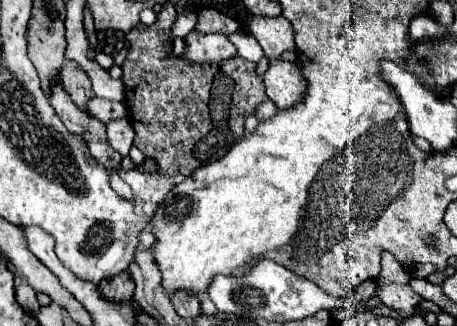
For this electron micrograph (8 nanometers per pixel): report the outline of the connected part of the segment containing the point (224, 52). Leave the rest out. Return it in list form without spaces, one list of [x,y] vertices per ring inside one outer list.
[[[193,30],[185,36],[185,52],[181,58],[191,64],[195,62],[209,64],[209,62],[229,60],[235,54],[237,48],[225,34],[201,34]]]

